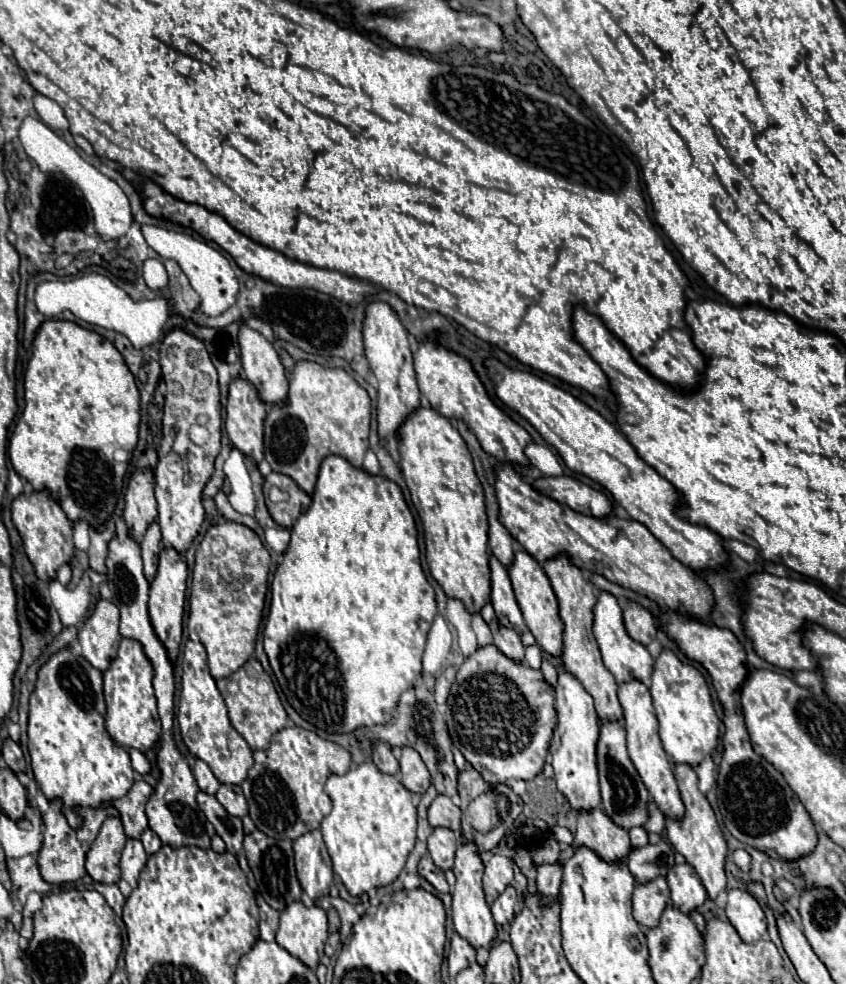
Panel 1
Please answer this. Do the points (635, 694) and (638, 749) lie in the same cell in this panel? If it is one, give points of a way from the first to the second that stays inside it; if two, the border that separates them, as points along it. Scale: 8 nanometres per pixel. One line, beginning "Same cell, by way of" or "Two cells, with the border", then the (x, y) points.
Same cell, by way of (635, 747)

